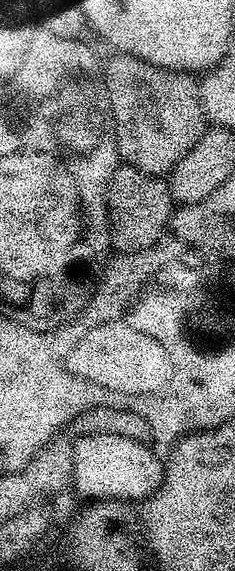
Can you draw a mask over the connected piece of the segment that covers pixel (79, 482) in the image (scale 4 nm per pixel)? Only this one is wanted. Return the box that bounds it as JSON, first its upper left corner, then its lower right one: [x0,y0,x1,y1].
[73,434,164,501]

